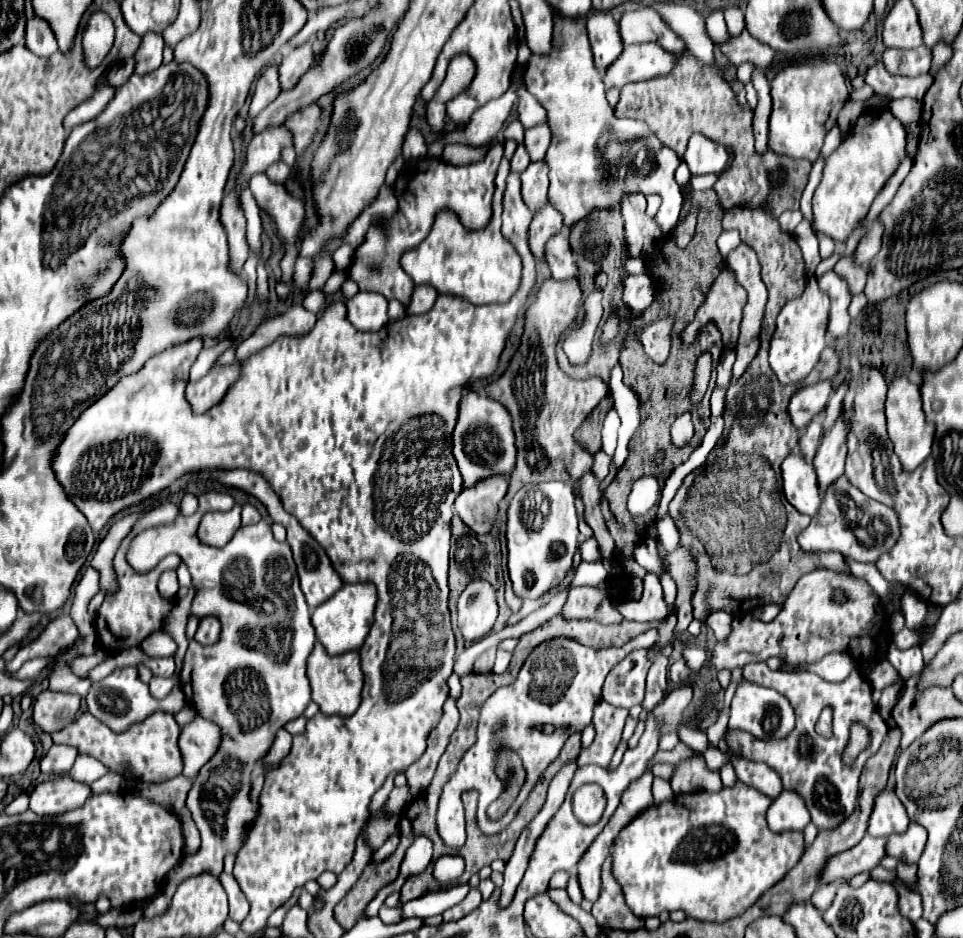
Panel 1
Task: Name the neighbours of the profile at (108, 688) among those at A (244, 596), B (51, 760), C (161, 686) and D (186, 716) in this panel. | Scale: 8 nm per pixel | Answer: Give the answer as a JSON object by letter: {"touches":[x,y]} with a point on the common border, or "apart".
{"A":{"touches":[183,693]},"B":"apart","C":{"touches":[160,698]},"D":{"touches":[181,707]}}

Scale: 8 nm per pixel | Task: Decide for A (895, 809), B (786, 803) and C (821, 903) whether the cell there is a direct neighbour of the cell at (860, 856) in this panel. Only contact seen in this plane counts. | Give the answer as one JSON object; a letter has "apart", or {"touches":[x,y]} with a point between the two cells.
{"A":{"touches":[876,836]},"B":"apart","C":{"touches":[828,884]}}

